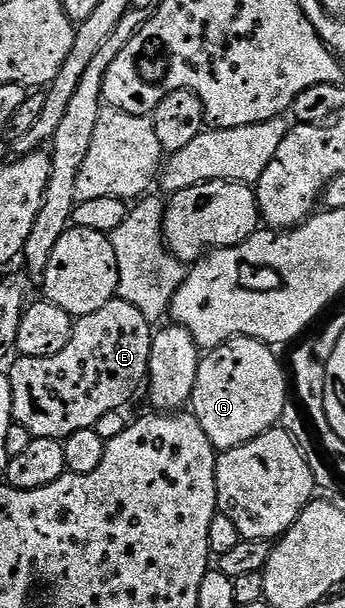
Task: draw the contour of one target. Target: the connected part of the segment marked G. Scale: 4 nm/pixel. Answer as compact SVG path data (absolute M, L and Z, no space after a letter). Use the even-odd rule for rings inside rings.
M229 339L224 345L201 356L189 406L196 421L200 421L200 429L208 433L208 441L212 441L212 445L219 452L244 445L260 437L265 431L279 426L284 409L288 406L288 375L284 367L282 372L274 351L275 348L271 344L262 343L258 339Z

